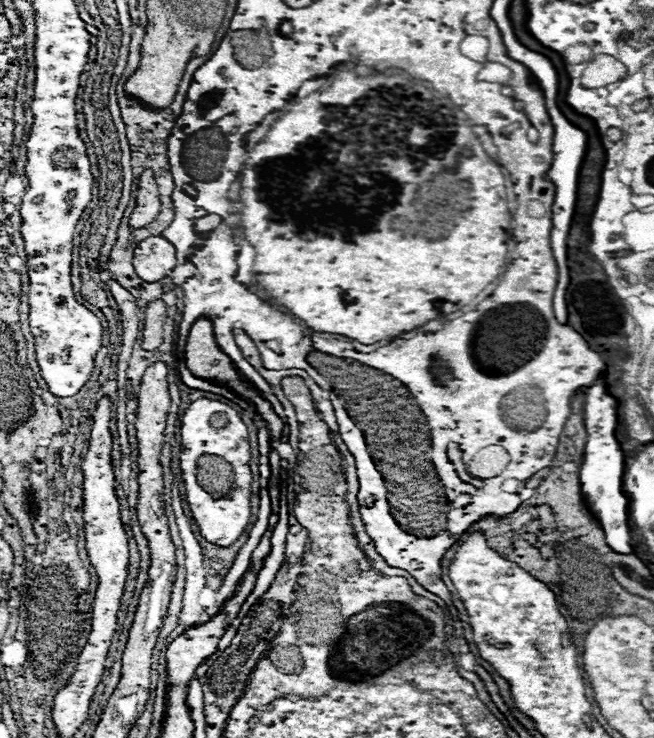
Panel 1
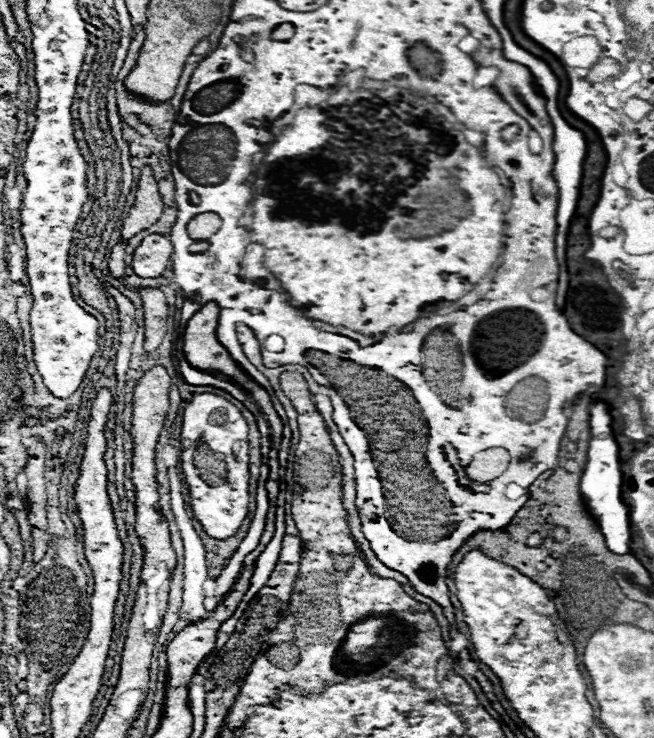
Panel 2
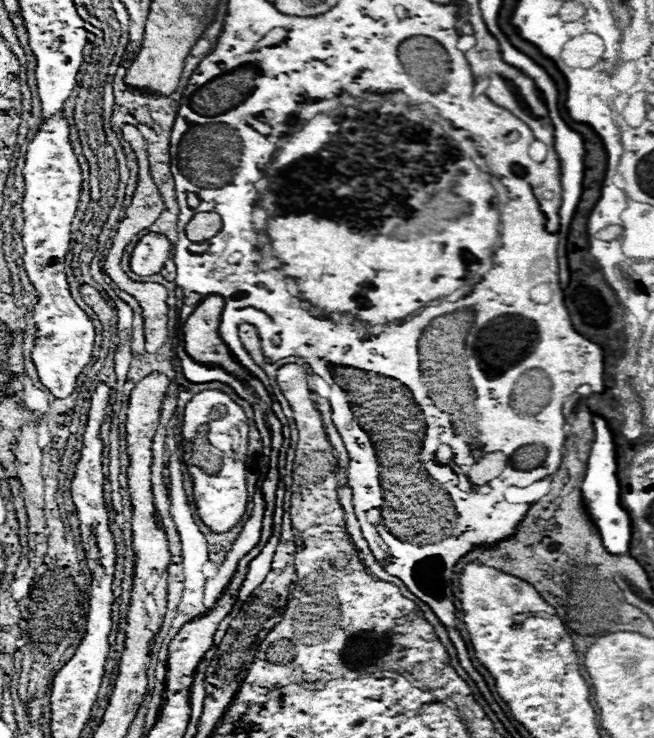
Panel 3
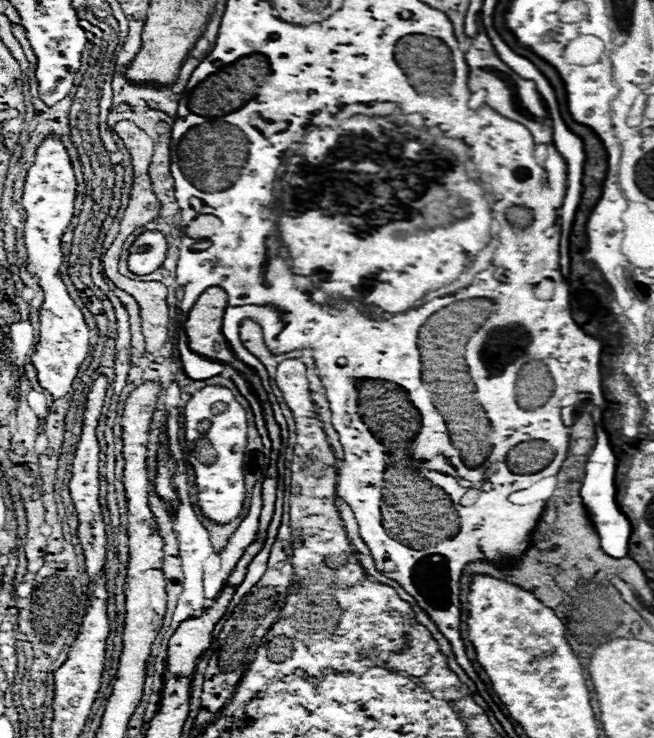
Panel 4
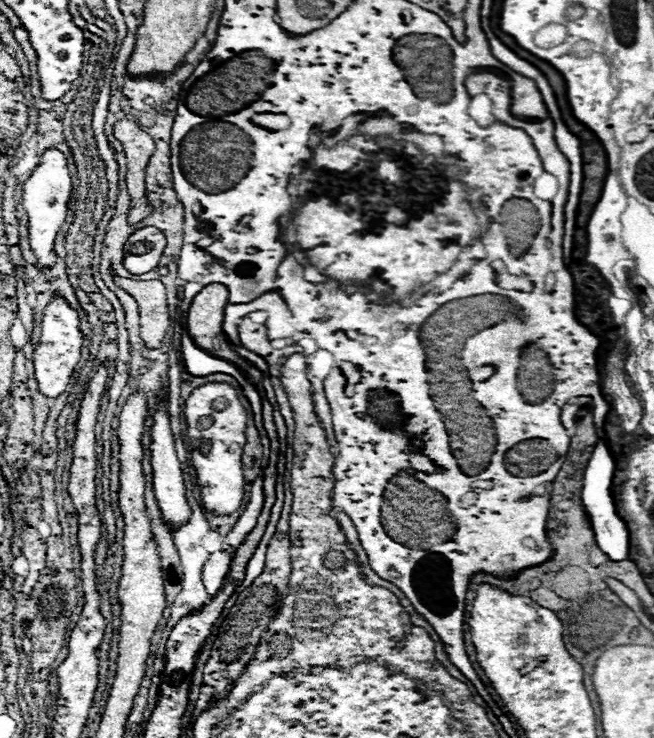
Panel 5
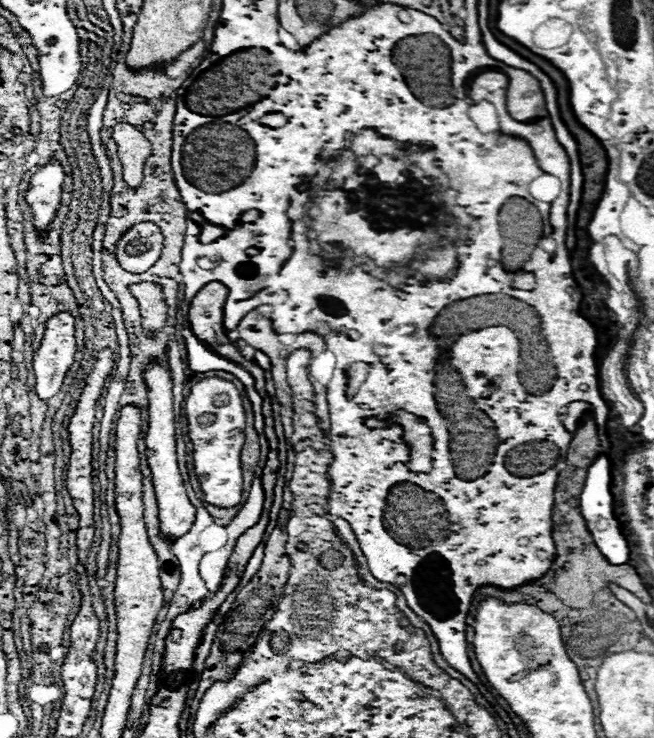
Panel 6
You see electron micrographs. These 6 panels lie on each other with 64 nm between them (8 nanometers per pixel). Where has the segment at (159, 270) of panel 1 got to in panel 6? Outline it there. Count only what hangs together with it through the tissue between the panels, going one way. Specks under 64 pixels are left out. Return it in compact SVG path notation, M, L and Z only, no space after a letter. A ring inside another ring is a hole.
M140 222L120 238L116 258L124 270L132 274L142 274L158 262L162 242L164 240L150 240L150 224Z

